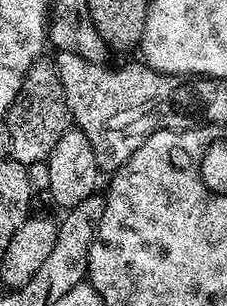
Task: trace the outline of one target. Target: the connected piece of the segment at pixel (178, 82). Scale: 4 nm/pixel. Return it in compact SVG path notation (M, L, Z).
M58 52L55 57L52 68L69 119L88 138L103 173L113 173L138 149L138 132L192 128L203 119L202 111L210 96L205 79L158 72L142 62L126 64L112 72L103 65L89 64L76 54Z

